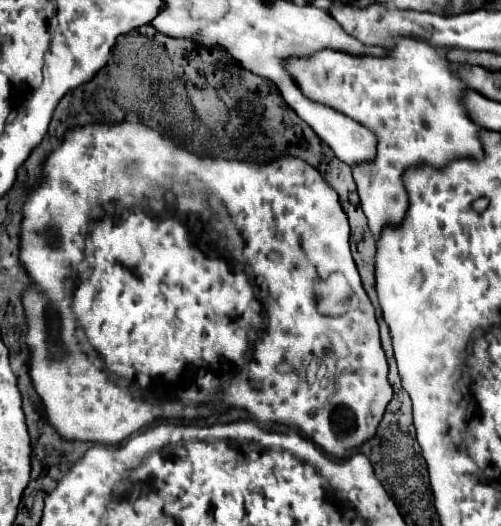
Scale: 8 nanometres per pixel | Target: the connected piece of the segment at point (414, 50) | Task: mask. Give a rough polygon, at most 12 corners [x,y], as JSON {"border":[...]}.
{"border":[[431,45],[289,57],[305,97],[375,133],[351,167],[375,237],[417,163],[481,157]]}

